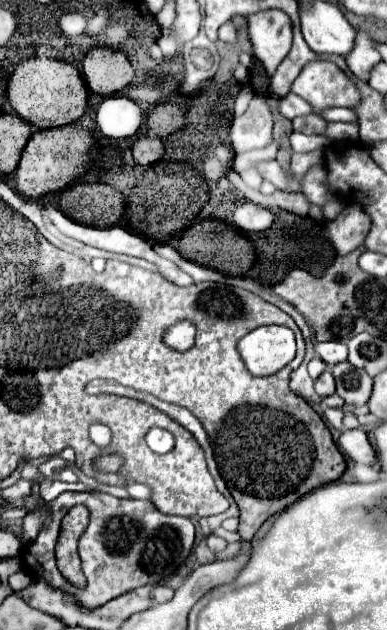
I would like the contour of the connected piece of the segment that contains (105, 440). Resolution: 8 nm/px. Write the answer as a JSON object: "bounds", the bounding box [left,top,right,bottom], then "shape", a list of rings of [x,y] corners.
{"bounds":[90,424,112,448],"shape":[[[92,424],[92,426],[90,426],[90,438],[92,438],[92,442],[94,442],[96,446],[106,448],[106,446],[110,444],[110,440],[112,440],[112,432],[110,432],[110,428],[104,426],[104,424]]]}

